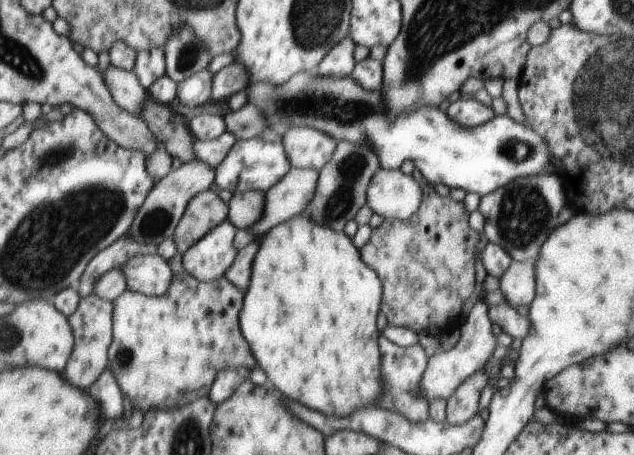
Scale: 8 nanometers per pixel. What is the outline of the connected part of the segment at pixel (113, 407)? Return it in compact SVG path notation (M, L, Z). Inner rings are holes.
M111 367L103 371L101 379L91 387L91 395L101 405L103 422L125 418L125 394Z

